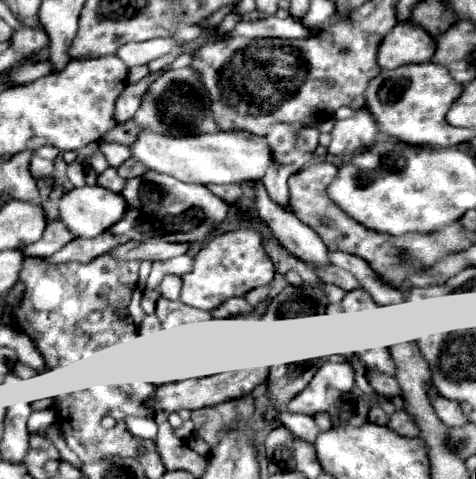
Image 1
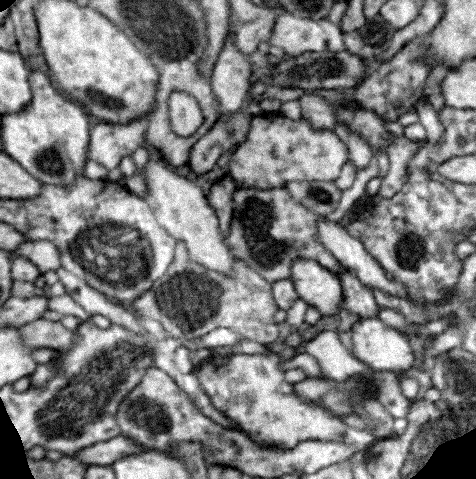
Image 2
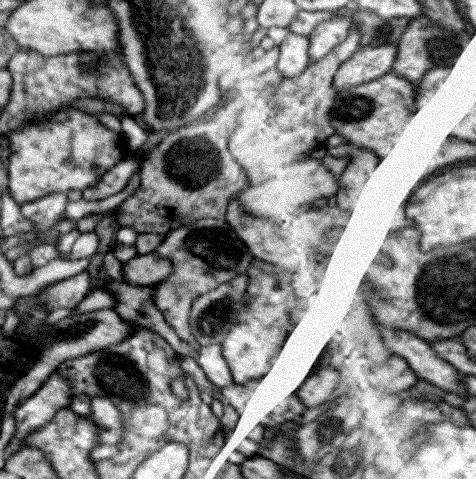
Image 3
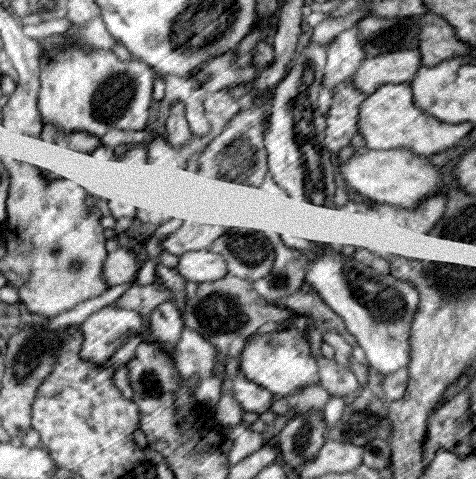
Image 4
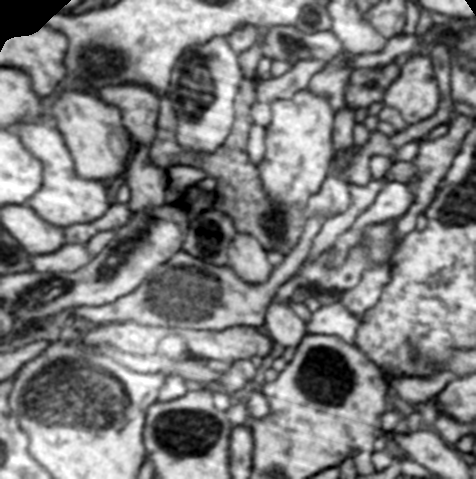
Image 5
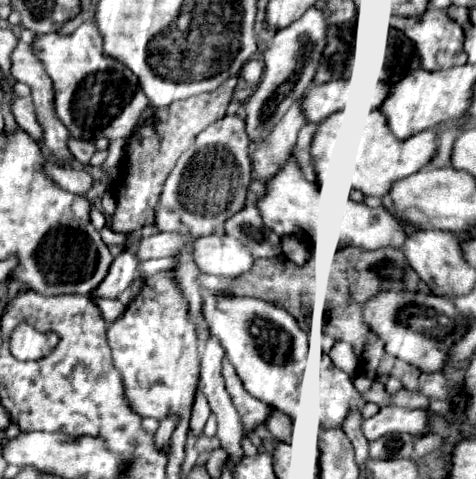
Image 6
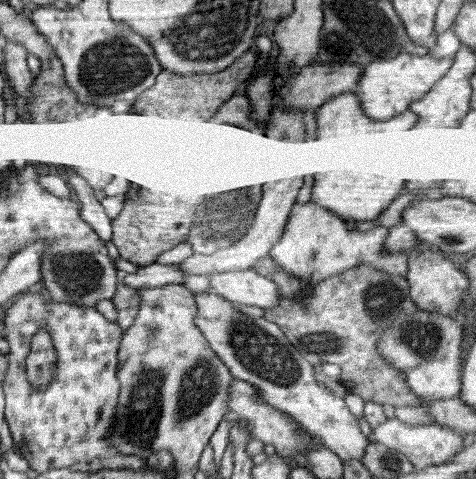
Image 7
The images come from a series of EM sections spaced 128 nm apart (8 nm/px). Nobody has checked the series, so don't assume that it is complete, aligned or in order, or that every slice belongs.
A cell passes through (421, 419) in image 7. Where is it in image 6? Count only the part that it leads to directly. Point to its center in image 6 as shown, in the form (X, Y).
(402, 398)

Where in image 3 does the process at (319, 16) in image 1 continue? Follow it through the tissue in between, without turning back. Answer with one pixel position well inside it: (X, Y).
(293, 55)

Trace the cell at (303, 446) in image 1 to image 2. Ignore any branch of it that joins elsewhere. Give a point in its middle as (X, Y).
(372, 2)

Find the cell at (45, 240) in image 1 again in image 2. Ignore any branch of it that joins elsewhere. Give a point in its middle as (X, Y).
(358, 299)

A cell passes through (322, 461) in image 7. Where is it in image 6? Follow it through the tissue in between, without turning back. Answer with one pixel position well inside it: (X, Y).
(282, 427)

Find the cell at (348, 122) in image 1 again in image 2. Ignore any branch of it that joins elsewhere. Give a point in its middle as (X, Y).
(108, 143)

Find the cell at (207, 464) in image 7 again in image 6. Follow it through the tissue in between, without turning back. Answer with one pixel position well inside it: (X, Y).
(200, 411)

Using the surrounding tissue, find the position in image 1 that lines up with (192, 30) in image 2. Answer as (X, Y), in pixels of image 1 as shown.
(389, 278)

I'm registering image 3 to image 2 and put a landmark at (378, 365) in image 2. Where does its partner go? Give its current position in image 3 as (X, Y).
(32, 287)

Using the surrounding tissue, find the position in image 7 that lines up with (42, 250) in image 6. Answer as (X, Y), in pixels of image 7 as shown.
(54, 263)

